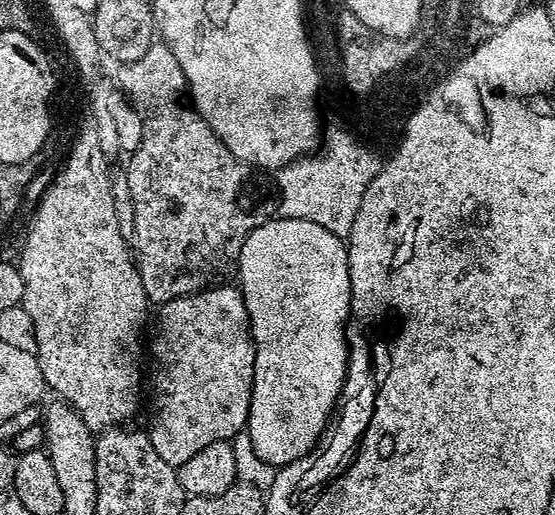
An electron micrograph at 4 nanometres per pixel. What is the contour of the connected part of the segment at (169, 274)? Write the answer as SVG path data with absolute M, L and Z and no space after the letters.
M154 42L147 50L147 54L143 54L143 58L139 58L130 64L122 64L116 70L118 71L118 86L126 92L122 93L139 114L139 122L143 122L141 144L128 157L129 164L127 163L125 168L127 186L131 186L131 202L135 210L135 230L131 237L131 244L135 249L137 269L141 275L143 290L147 294L149 303L153 306L160 306L169 300L174 300L180 296L189 296L193 292L200 292L210 287L216 281L213 280L216 276L232 277L237 271L237 263L239 262L239 254L243 250L243 242L247 242L247 238L253 233L253 229L257 227L259 221L251 216L249 209L243 203L243 193L247 179L246 165L242 164L239 158L235 158L235 154L231 154L231 150L227 150L227 146L223 146L223 142L213 133L211 126L207 126L207 122L187 99L185 75L183 70L179 70L179 62L176 61L175 54L171 54L169 47L164 42Z

